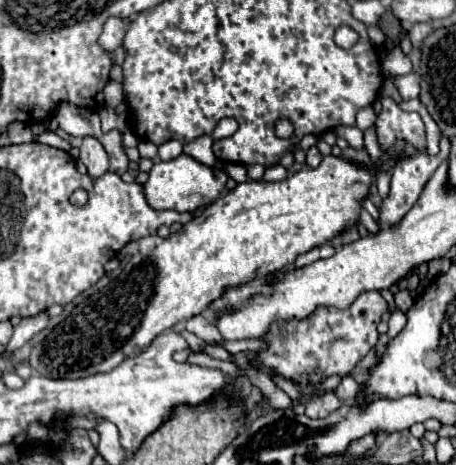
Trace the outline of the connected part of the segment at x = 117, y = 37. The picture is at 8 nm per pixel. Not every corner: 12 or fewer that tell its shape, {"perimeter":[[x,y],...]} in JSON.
{"perimeter":[[109,18],[99,36],[103,50],[113,52],[123,44],[121,18]]}

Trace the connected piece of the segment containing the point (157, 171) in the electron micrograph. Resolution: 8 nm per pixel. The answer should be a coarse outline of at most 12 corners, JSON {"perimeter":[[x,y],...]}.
{"perimeter":[[181,154],[145,182],[153,210],[195,212],[215,202],[227,172]]}

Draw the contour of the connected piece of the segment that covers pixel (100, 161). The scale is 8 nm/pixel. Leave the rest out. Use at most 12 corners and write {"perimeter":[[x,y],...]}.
{"perimeter":[[95,136],[83,138],[79,160],[93,178],[109,168],[105,148]]}

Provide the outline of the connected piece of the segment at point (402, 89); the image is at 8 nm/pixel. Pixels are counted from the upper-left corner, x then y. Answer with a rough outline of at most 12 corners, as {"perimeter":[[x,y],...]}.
{"perimeter":[[419,74],[397,76],[395,84],[405,102],[419,96]]}

